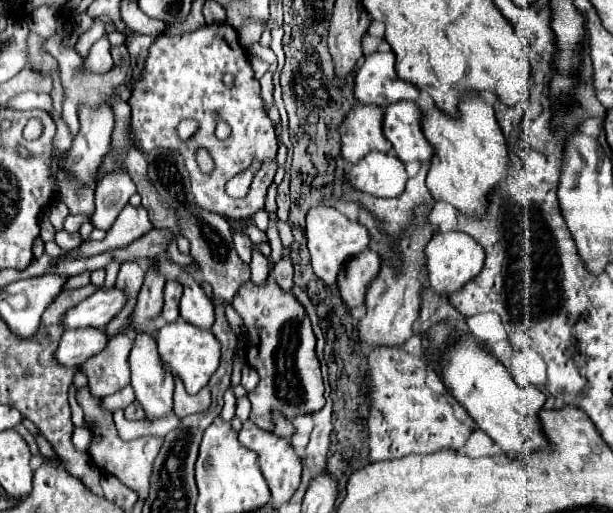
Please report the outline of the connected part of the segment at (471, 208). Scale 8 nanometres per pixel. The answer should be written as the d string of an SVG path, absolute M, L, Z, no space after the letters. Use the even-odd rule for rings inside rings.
M465 93L463 99L459 99L457 115L429 107L421 115L421 127L435 149L427 175L427 187L433 199L447 201L469 215L483 215L487 193L505 179L509 169L507 140L495 119L493 105L477 93Z

